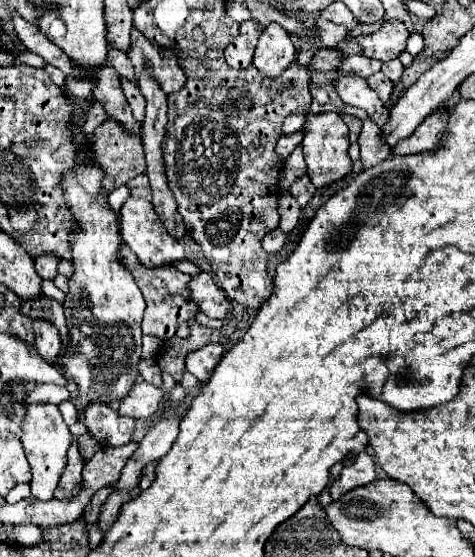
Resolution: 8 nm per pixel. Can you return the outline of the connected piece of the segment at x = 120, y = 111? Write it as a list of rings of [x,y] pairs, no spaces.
[[[107,64],[101,70],[97,70],[95,78],[97,78],[97,86],[93,90],[93,96],[107,108],[107,114],[111,118],[119,120],[127,130],[139,132],[141,124],[131,114],[131,108],[129,108],[125,94],[121,90],[121,82],[119,82],[117,72]]]

